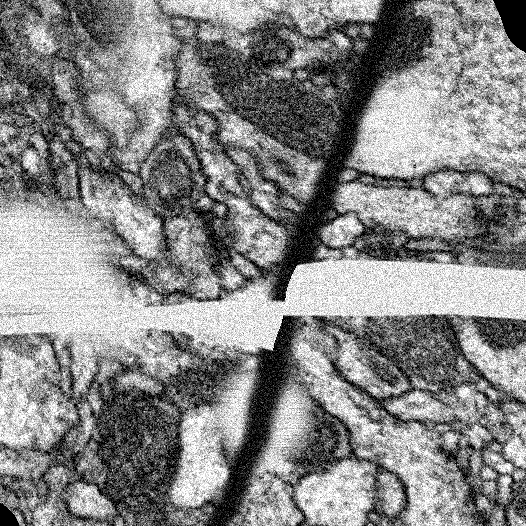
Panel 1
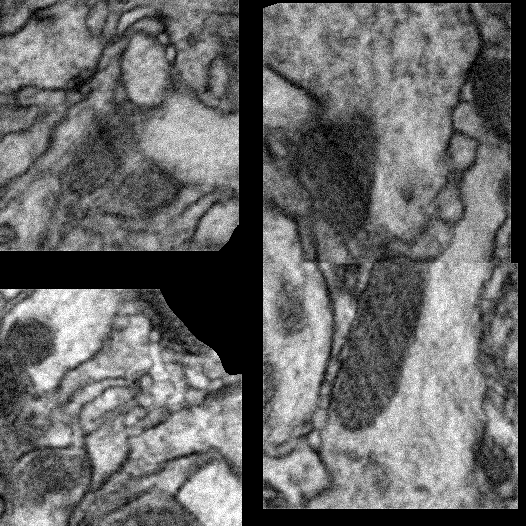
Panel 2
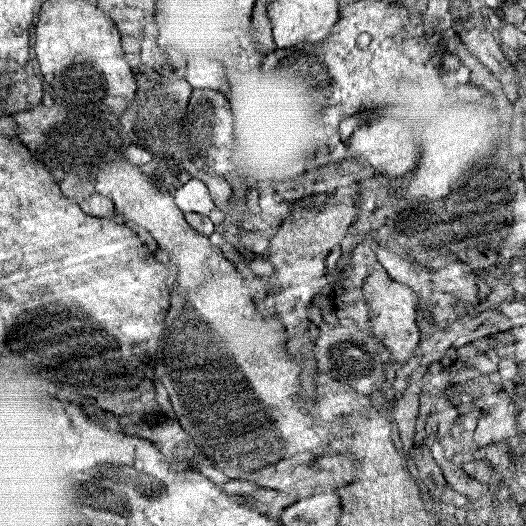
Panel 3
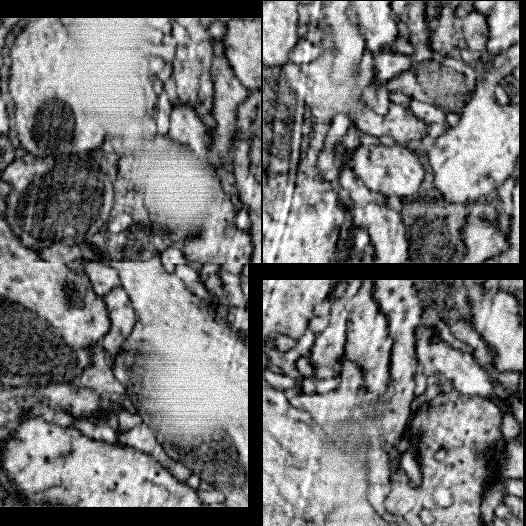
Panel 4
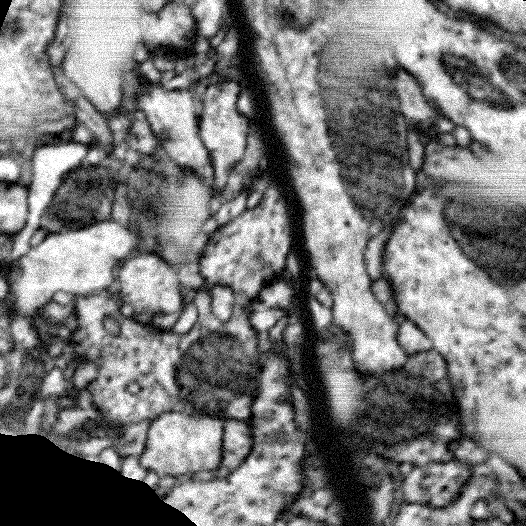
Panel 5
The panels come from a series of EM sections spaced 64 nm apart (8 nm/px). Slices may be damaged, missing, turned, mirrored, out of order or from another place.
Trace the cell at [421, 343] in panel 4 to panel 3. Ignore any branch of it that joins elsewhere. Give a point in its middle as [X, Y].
[403, 270]

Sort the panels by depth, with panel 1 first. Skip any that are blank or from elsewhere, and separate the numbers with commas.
1, 3, 5, 2, 4

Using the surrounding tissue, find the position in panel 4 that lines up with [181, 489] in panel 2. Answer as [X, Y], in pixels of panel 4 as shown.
[241, 78]

